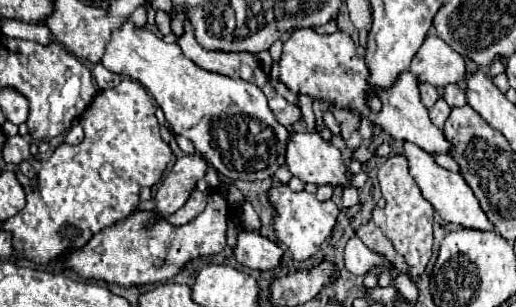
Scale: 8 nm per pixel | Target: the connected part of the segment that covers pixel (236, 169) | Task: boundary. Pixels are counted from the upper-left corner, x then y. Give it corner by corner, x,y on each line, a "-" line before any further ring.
124,23
118,33
112,33
112,39
106,45
104,53
104,67
118,75
140,81
162,107
166,121
172,125
174,133
188,137
194,143
196,151
204,155
206,161
212,163
222,177
238,181
262,181
266,177
272,177
284,165
286,145
290,143
292,133
276,121
274,113
268,107
266,95
254,83
200,69
196,63
184,57
182,49
176,43
164,43
154,33
140,29
134,23

